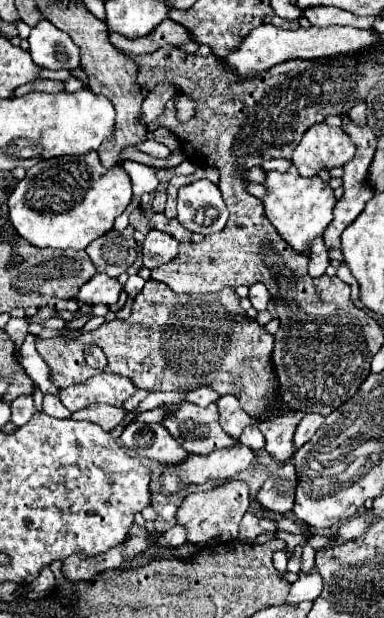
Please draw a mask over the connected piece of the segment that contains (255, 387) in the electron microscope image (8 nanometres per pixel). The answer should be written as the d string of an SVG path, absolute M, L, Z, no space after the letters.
M147 280L127 320L103 322L97 330L83 334L79 340L37 340L37 352L49 364L53 384L67 388L99 372L87 366L83 358L85 344L103 348L109 362L105 370L127 376L137 388L149 392L187 392L197 386L209 386L219 396L237 396L241 406L251 416L259 418L259 430L267 440L265 450L271 458L275 462L293 458L293 434L303 414L267 414L273 410L277 394L277 380L271 366L273 336L267 334L261 324L247 318L233 288L213 294L173 294L163 282Z

